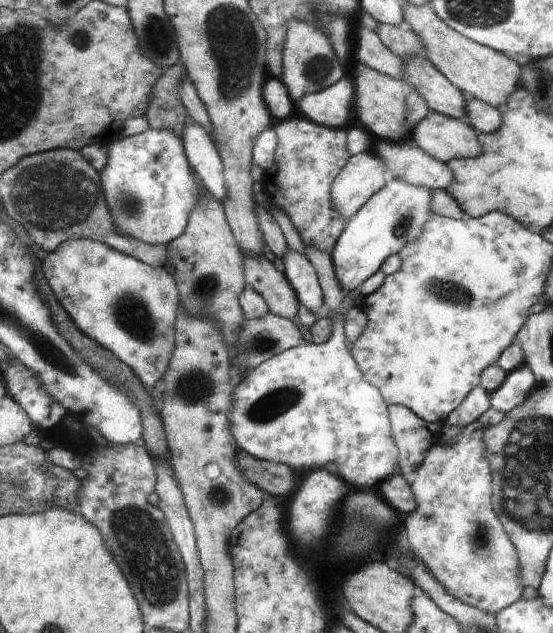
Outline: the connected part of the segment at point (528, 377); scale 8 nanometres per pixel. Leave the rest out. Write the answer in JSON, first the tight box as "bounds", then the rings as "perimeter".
{"bounds":[490,363,535,411],"perimeter":[[[523,363],[514,371],[507,373],[504,383],[490,394],[491,407],[500,411],[510,411],[522,403],[535,382],[532,370]]]}

